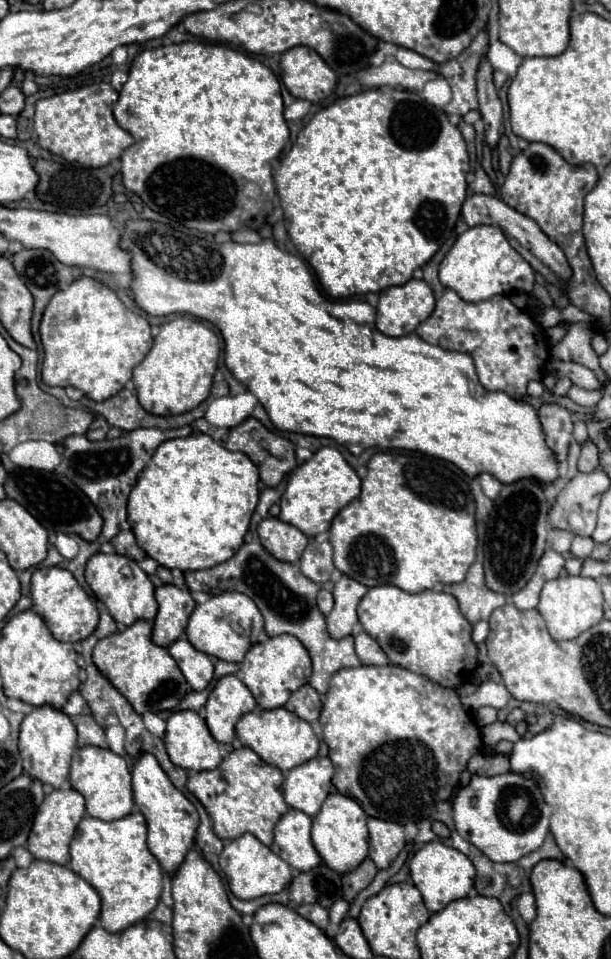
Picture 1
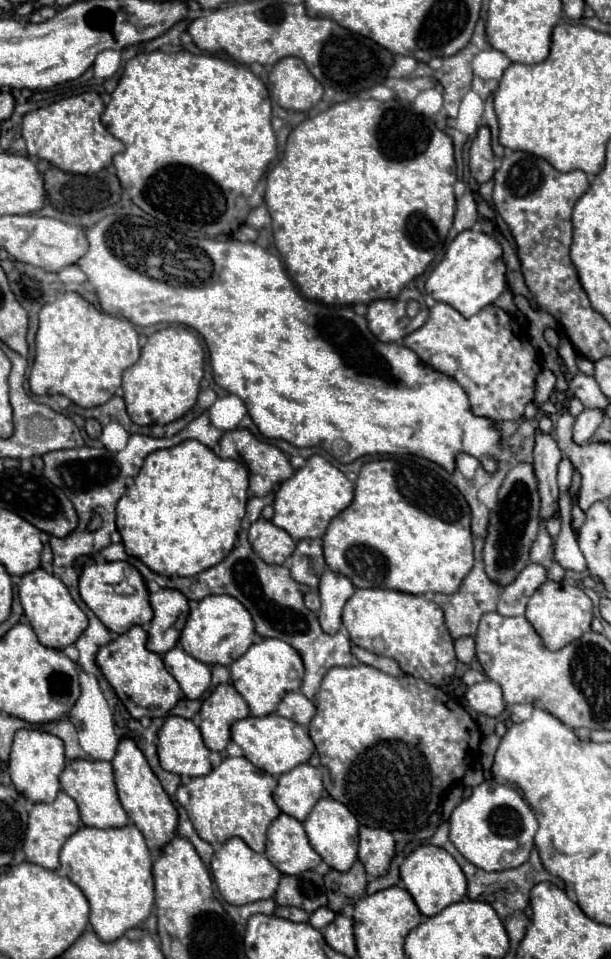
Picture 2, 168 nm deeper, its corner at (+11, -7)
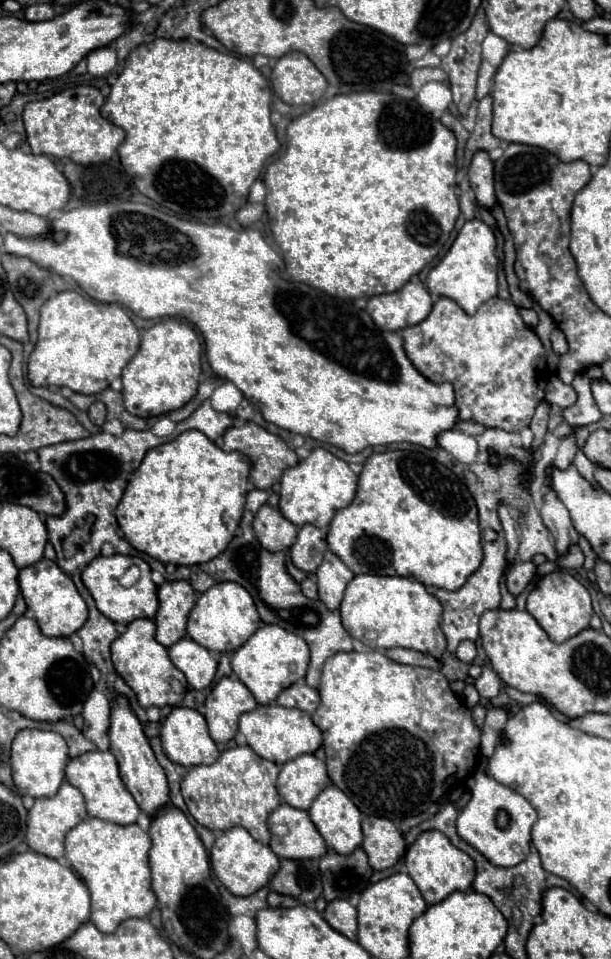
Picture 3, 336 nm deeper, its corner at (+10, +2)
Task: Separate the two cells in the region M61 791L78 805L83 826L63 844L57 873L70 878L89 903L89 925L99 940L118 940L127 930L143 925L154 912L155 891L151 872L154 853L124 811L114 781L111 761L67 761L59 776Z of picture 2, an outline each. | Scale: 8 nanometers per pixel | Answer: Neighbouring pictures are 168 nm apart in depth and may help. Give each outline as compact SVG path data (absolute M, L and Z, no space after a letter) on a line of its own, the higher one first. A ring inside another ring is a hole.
M77 759L67 761L64 771L59 776L61 791L78 805L80 819L85 826L91 828L120 828L131 823L130 817L120 803L114 781L111 761Z
M132 823L106 829L83 825L63 844L57 873L70 878L88 899L88 928L102 942L118 940L127 930L142 926L154 912L153 857L144 836Z

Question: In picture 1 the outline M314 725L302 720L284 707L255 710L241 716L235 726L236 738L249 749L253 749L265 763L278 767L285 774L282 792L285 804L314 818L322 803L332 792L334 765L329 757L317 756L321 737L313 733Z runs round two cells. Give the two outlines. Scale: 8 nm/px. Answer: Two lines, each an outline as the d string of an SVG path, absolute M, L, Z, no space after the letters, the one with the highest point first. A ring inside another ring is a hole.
M284 707L277 709L255 710L241 716L235 726L236 738L249 749L253 749L265 763L278 767L285 775L310 759L317 756L321 737L319 733L313 733L314 725L302 720L294 713L290 713Z
M315 756L284 776L282 792L285 804L314 818L332 792L334 765L329 757Z

